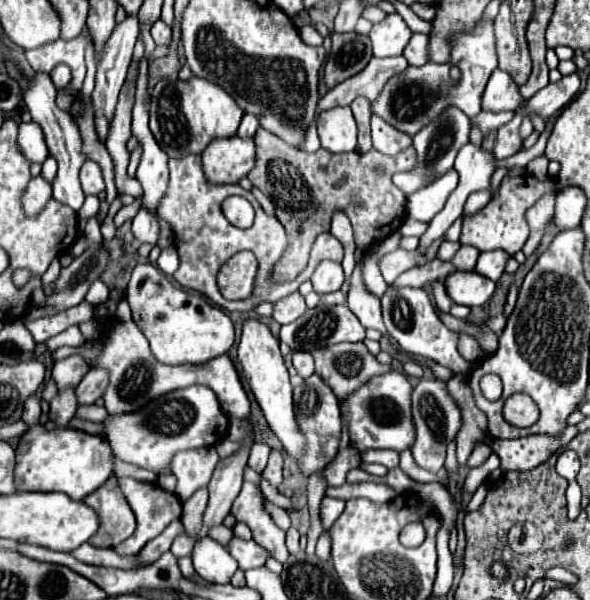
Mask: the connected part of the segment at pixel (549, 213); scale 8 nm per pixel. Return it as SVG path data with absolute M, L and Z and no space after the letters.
M547 193L541 197L533 207L527 210L527 221L529 221L529 225L531 225L531 235L529 235L529 239L527 239L525 247L523 247L523 253L525 253L527 257L537 249L541 237L545 235L547 225L549 225L551 219L553 219L555 198L556 196L554 194Z

